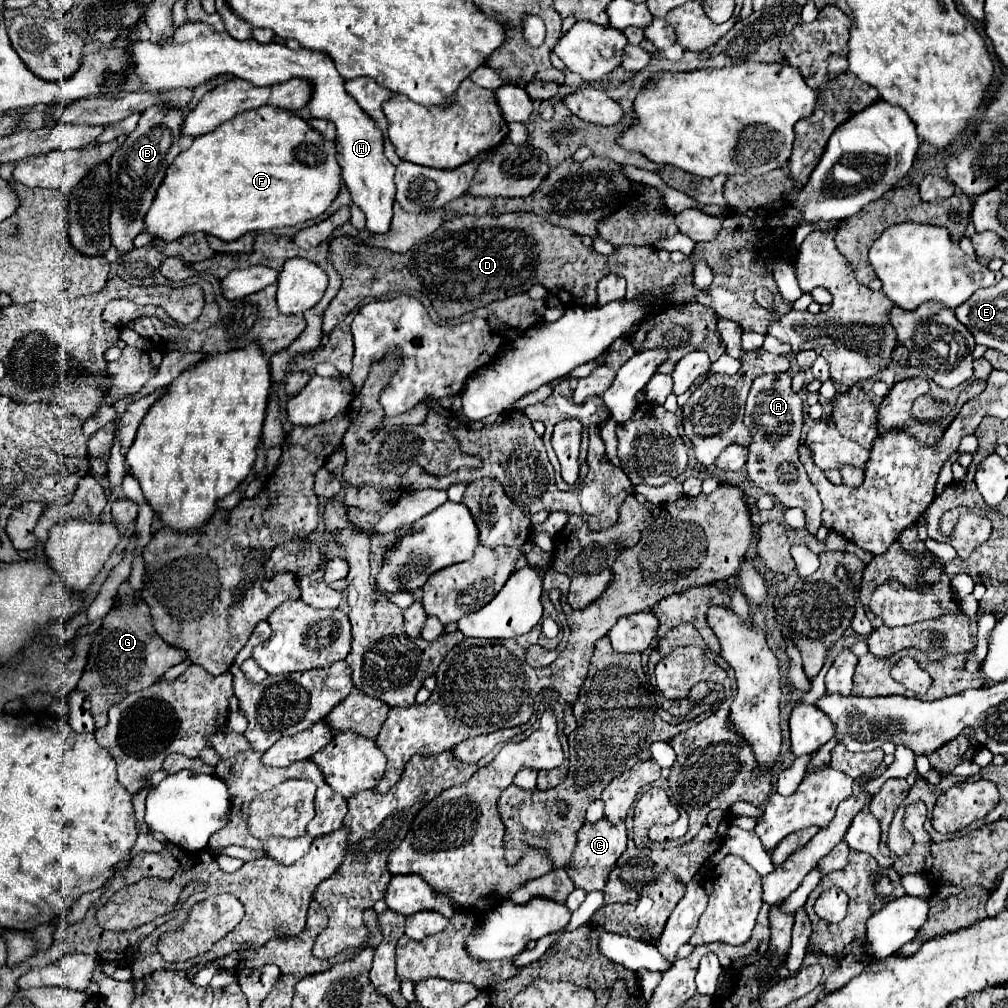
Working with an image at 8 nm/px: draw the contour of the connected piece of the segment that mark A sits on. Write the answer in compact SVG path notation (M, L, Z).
M787 372L765 374L753 380L747 398L747 410L745 410L745 424L753 438L749 446L747 474L767 494L773 494L785 508L793 508L793 506L801 508L805 512L807 530L815 534L821 528L821 500L815 486L809 482L797 454L801 428L803 428L801 404L803 402L799 394L791 388L791 376Z

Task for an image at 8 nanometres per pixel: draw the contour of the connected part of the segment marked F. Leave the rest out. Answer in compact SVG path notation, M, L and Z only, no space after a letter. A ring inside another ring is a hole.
M261 106L241 112L219 124L213 132L195 138L193 144L175 158L175 164L167 168L167 176L143 218L143 232L151 234L153 240L163 242L173 242L193 232L207 232L231 242L248 232L269 231L317 218L333 202L339 188L341 180L339 164L335 160L335 142L327 142L297 114L273 106Z

